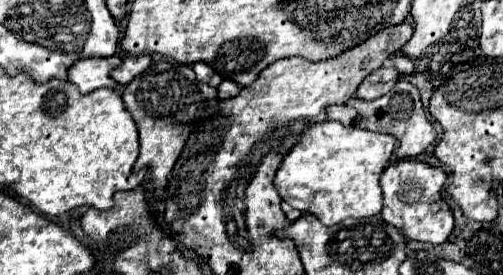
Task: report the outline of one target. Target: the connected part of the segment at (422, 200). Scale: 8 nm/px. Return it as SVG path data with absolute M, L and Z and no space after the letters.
M402 159L390 163L380 175L380 185L384 193L384 207L380 213L382 219L400 229L406 239L434 245L444 243L454 229L452 211L442 197L444 181L446 181L444 169L426 165L416 159Z

